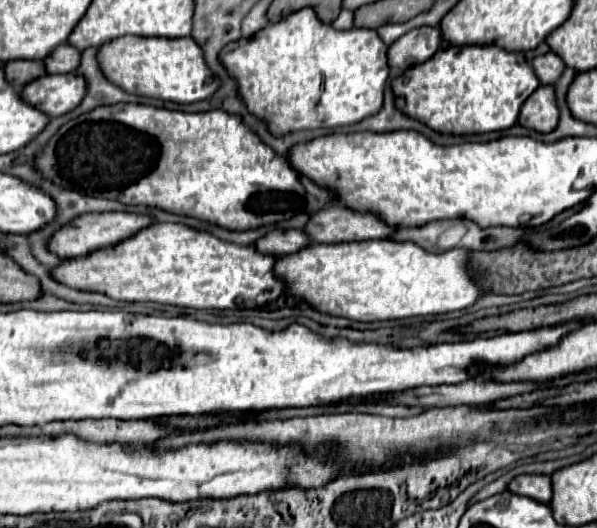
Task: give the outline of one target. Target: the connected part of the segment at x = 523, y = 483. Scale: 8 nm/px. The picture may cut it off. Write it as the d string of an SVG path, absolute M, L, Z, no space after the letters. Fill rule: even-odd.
M520 474L516 478L510 480L508 490L512 494L520 494L520 496L528 496L536 502L548 504L552 498L552 484L550 484L550 476L536 476L536 474Z

